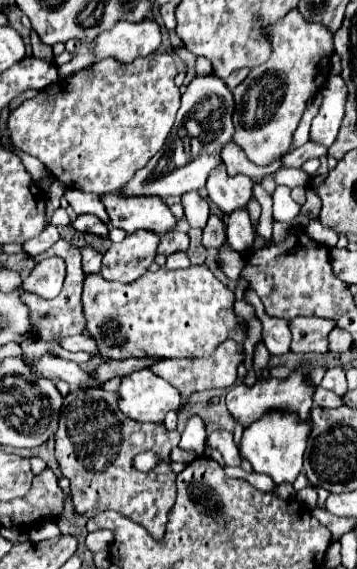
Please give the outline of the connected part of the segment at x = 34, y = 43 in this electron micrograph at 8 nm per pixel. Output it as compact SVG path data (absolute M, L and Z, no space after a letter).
M31 31L31 47L33 47L33 55L45 61L53 59L53 51L51 45L43 45L43 41L39 41L39 35L35 31Z

